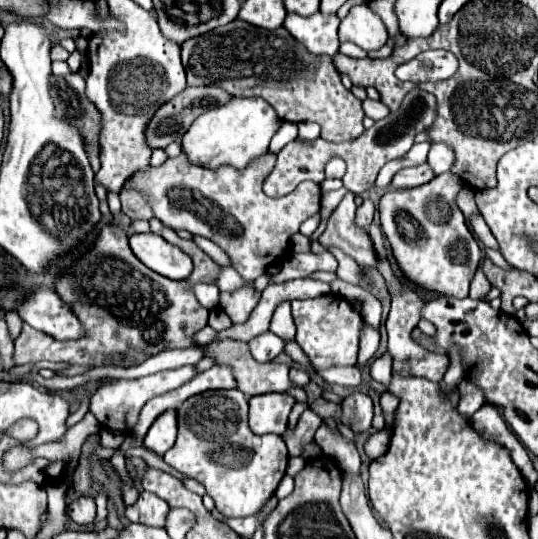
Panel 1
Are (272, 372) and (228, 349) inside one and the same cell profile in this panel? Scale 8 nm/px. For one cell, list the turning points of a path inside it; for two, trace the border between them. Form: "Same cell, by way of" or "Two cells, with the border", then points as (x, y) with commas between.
Same cell, by way of (255, 369)

